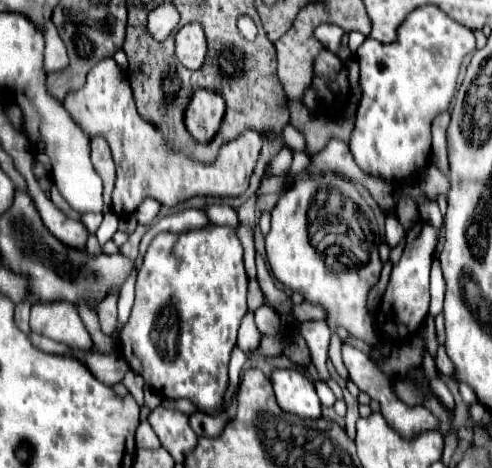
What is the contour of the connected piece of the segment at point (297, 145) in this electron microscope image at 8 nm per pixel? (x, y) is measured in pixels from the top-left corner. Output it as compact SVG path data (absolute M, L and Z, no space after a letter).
M288 125L283 130L283 138L285 144L290 146L294 151L305 151L306 142L305 139L297 129Z

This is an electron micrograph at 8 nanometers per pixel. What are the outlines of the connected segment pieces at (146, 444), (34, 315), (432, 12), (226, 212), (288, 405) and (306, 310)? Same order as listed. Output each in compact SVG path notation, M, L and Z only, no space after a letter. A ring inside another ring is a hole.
M140 423L138 425L138 431L136 431L136 447L140 447L140 449L158 449L160 447L158 437L152 431L150 423Z
M52 303L52 305L32 305L30 329L48 339L78 347L84 351L92 349L92 337L84 329L84 323L70 303Z
M434 5L414 9L400 25L396 43L384 45L368 37L358 47L362 99L350 151L364 173L398 185L420 177L432 147L432 121L448 109L460 63L474 47L474 35Z
M206 205L202 207L202 211L206 213L208 221L212 225L238 225L238 215L232 207L226 207L226 205Z
M292 367L292 369L274 371L272 385L274 385L278 405L284 411L310 417L310 419L322 417L322 407L320 407L316 389L312 381L306 379L306 375L300 369Z
M307 301L294 306L292 314L301 324L306 321L318 321L325 319L325 311L323 307Z

